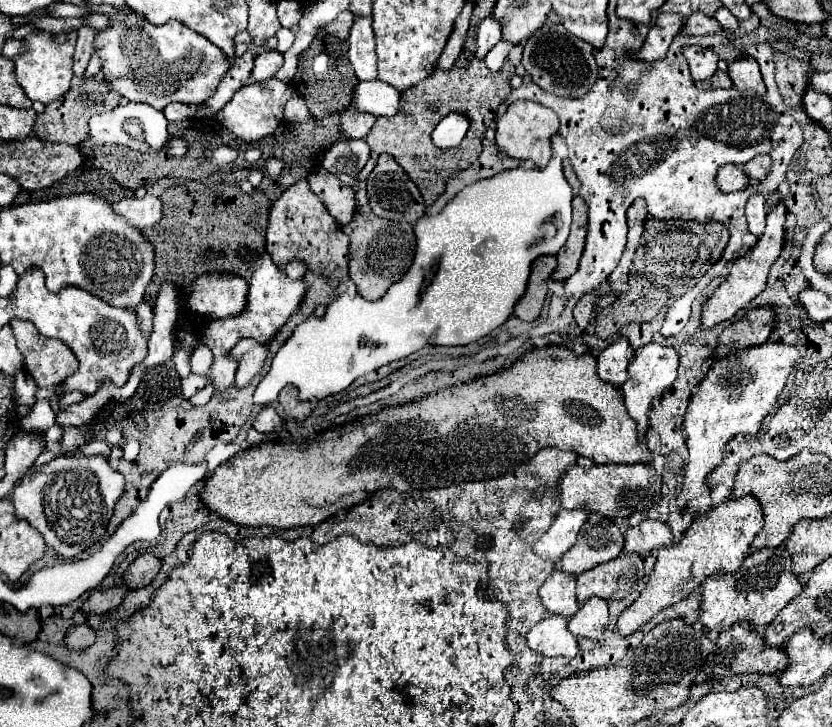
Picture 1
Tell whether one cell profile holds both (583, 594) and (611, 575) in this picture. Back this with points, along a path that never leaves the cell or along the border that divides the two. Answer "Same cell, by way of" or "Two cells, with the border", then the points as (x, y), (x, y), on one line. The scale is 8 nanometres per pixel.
Same cell, by way of (605, 587)

